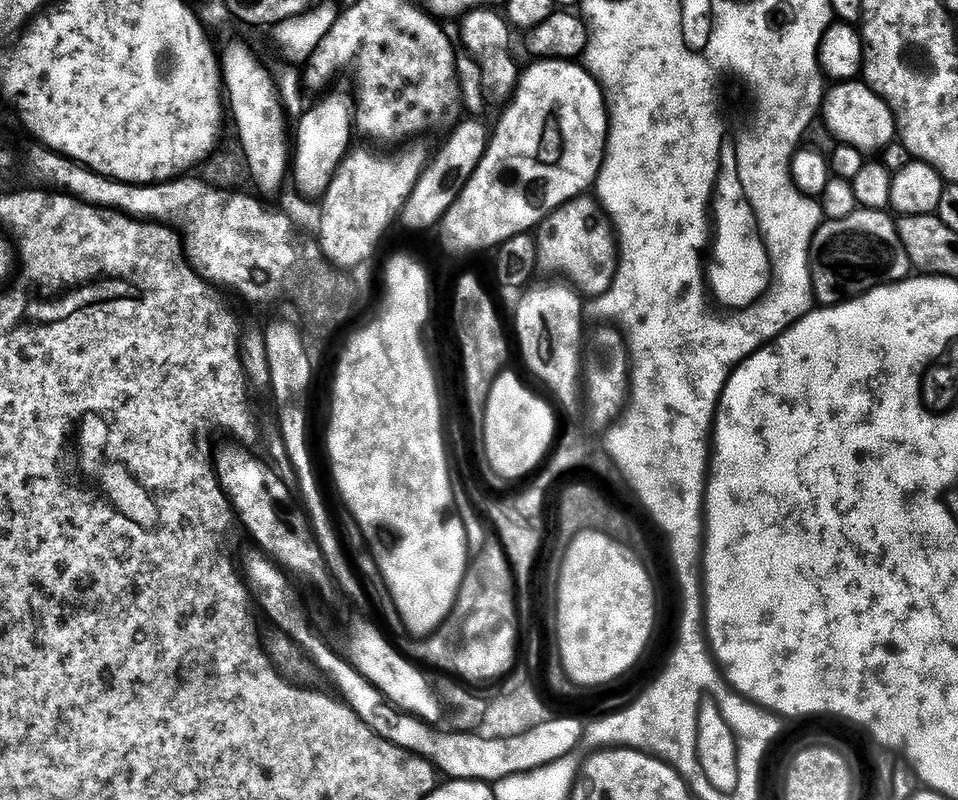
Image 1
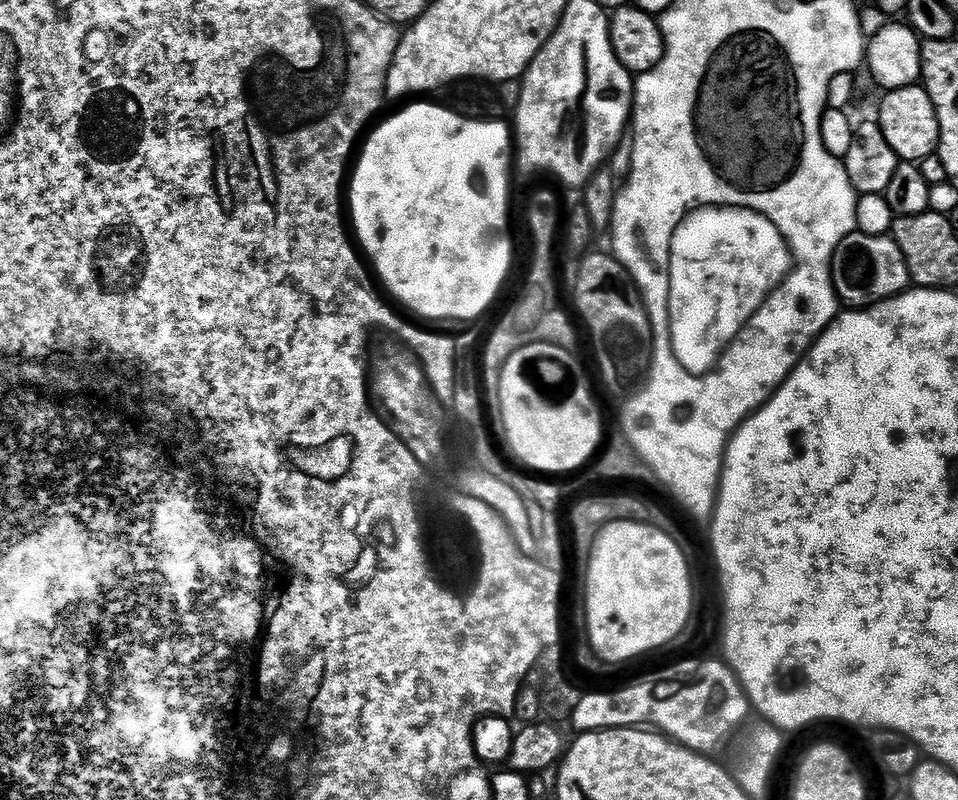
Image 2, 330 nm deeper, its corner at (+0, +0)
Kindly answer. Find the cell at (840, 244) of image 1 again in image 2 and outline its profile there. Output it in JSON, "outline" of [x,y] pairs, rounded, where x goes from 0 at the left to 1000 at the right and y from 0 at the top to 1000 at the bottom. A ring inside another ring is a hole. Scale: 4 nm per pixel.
{"outline":[[[897,288],[882,298],[868,319],[868,356],[885,383],[909,383],[937,370],[949,359],[946,323],[930,294],[909,295]]]}

